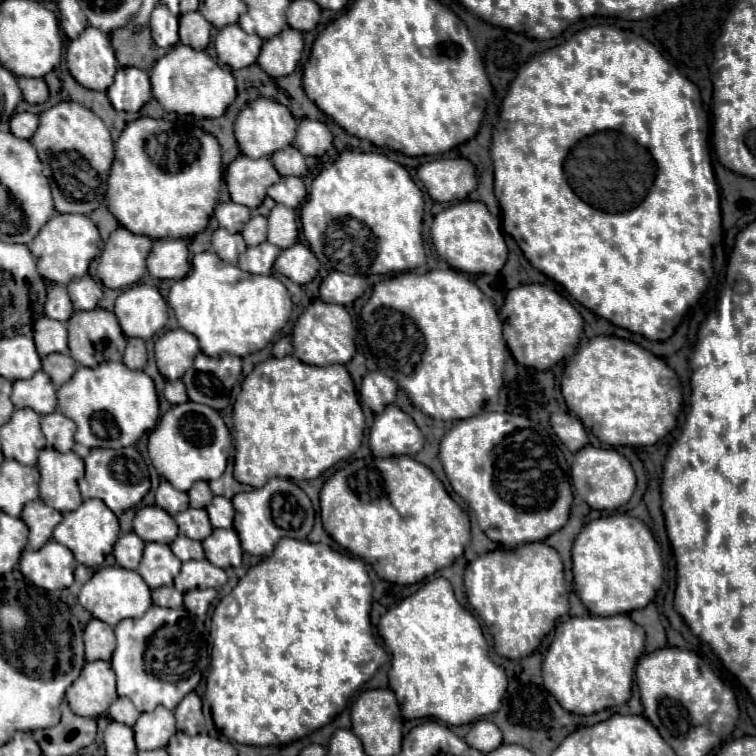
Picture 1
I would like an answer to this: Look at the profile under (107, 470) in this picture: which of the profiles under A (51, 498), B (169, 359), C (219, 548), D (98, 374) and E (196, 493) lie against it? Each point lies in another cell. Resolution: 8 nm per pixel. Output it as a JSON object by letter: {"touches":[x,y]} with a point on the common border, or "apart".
{"A":{"touches":[84,467]},"B":"apart","C":"apart","D":{"touches":[111,447]},"E":"apart"}

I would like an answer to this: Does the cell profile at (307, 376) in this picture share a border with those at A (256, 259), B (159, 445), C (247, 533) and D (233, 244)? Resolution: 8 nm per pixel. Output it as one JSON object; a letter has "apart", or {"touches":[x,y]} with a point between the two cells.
{"A":"apart","B":{"touches":[232,444]},"C":{"touches":[273,477]},"D":"apart"}

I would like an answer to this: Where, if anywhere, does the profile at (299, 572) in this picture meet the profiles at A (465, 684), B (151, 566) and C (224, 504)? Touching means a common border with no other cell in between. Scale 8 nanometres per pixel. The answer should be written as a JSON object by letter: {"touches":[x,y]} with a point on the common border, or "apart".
{"A":{"touches":[389,654]},"B":"apart","C":"apart"}

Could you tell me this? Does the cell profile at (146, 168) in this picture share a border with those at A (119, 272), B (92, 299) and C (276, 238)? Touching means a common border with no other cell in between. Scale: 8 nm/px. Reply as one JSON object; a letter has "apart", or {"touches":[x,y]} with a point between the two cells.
{"A":{"touches":[136,233]},"B":"apart","C":"apart"}

